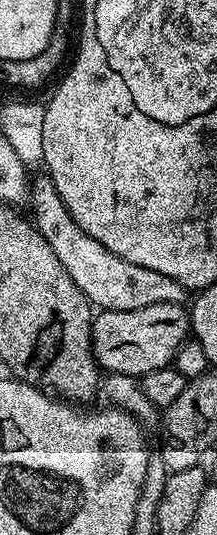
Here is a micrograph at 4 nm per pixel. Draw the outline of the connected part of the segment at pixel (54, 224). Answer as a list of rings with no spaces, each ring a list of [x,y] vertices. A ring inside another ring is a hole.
[[[48,176],[33,178],[31,182],[31,221],[37,231],[51,244],[51,252],[59,256],[59,264],[67,268],[67,276],[75,280],[79,292],[87,296],[87,300],[98,311],[134,310],[147,308],[147,304],[184,303],[187,297],[185,287],[179,285],[171,276],[162,276],[152,268],[139,268],[139,264],[131,264],[131,260],[123,260],[123,256],[115,256],[115,252],[107,252],[99,240],[87,236],[79,224],[67,212],[55,184]]]

